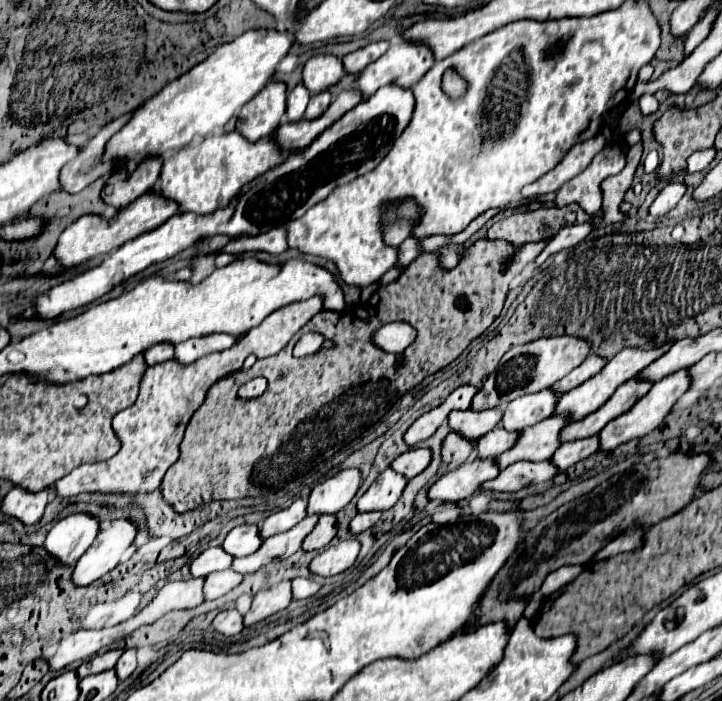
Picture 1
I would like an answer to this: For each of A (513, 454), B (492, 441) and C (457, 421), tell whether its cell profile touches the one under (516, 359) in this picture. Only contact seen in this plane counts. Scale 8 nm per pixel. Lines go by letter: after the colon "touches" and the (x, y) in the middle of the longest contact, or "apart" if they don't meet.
A: apart
B: apart
C: touches (485, 409)

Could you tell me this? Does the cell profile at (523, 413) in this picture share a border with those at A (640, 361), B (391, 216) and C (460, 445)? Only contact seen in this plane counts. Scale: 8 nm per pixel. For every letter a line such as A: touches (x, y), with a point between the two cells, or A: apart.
A: touches (554, 405)
B: apart
C: apart

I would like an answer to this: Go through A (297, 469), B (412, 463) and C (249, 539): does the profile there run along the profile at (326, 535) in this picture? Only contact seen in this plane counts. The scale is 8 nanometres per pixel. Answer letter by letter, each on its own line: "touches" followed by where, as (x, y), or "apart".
A: apart
B: apart
C: apart

